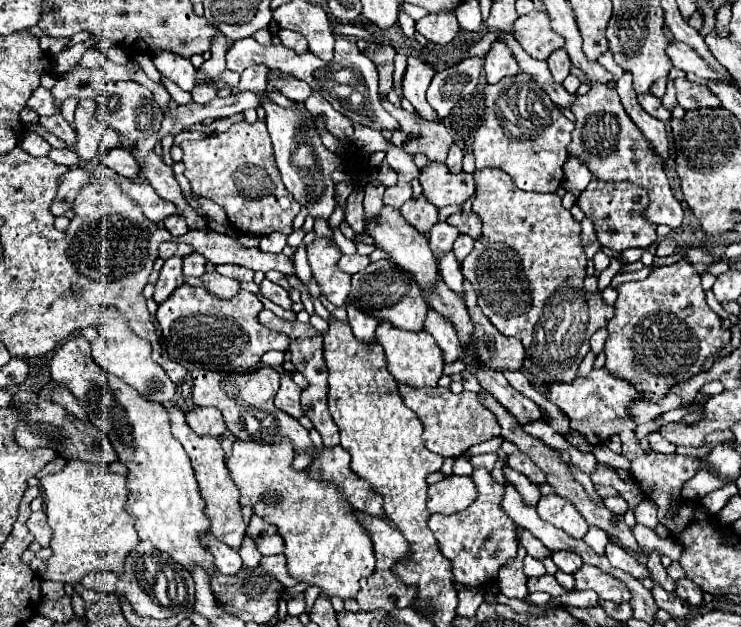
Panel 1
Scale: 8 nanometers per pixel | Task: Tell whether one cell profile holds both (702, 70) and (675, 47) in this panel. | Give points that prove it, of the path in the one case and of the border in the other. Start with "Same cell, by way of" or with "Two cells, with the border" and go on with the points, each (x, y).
Same cell, by way of (686, 59)

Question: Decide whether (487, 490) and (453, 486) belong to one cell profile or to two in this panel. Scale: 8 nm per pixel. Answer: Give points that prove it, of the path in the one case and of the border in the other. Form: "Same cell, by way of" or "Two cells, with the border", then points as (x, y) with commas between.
Two cells, with the border (431, 514), (451, 515), (459, 510), (466, 509), (470, 503), (473, 503), (477, 491), (471, 476)

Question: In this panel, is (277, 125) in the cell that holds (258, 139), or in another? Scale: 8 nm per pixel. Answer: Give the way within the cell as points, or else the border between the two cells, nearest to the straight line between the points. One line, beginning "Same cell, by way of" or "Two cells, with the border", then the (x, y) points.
Two cells, with the border (268, 129), (273, 145), (273, 156), (275, 157), (281, 180), (290, 192), (290, 195), (301, 206)

